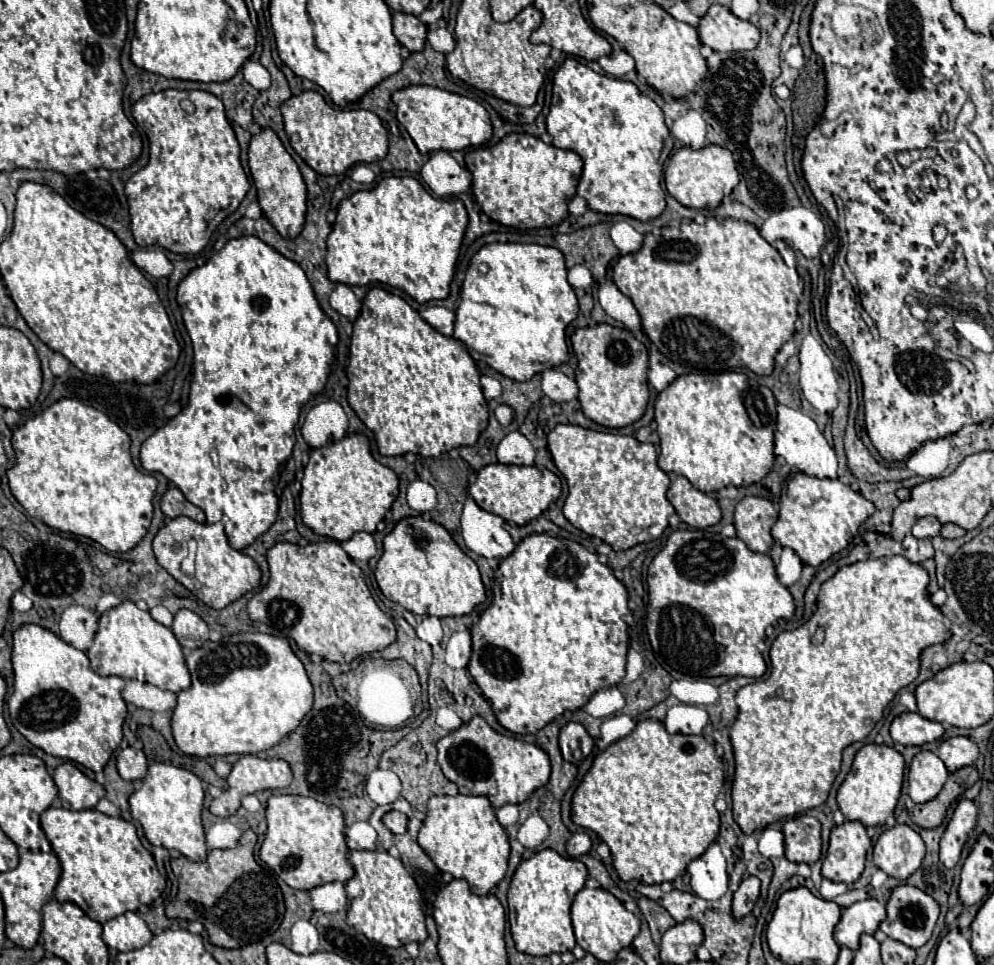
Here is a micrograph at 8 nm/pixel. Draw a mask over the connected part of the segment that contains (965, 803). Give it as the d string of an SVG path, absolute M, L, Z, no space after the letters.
M963 799L957 803L953 817L945 829L945 835L941 839L941 863L947 869L953 869L961 857L963 845L967 843L969 833L977 827L977 807L973 801Z

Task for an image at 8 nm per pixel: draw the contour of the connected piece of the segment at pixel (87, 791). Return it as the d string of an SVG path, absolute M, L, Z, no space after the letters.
M73 763L59 765L53 773L53 779L65 809L93 809L99 803L99 799L105 797L105 787L83 775Z

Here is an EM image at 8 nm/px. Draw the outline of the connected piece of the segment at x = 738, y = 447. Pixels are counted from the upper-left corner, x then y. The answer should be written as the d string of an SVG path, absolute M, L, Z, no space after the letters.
M689 373L677 377L667 389L663 389L655 401L657 433L661 437L659 467L665 473L677 473L691 481L703 493L715 493L727 485L747 487L761 481L775 463L773 433L777 421L777 401L773 393L751 381L745 373Z

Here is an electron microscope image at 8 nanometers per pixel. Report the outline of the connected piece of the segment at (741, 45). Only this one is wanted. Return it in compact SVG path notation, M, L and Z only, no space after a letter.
M711 5L707 15L701 17L697 31L699 31L701 43L711 47L713 51L745 51L745 49L753 49L759 43L759 29L753 23L735 17L723 5Z

